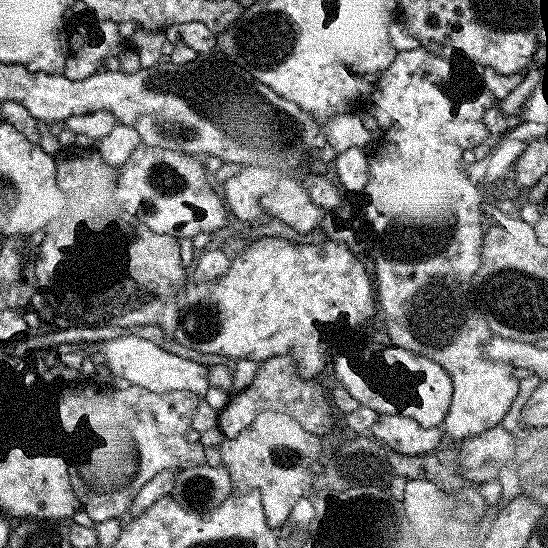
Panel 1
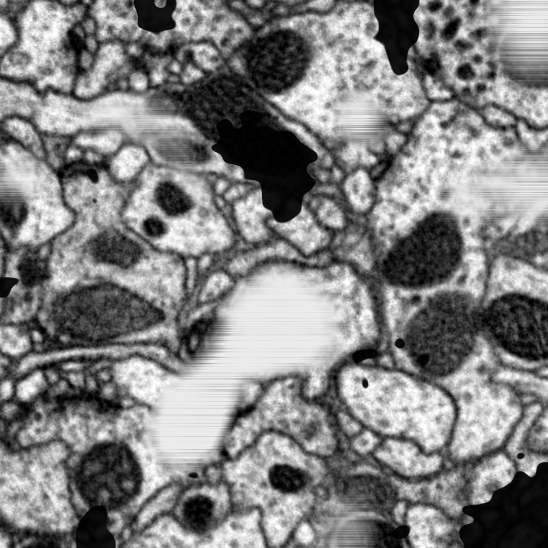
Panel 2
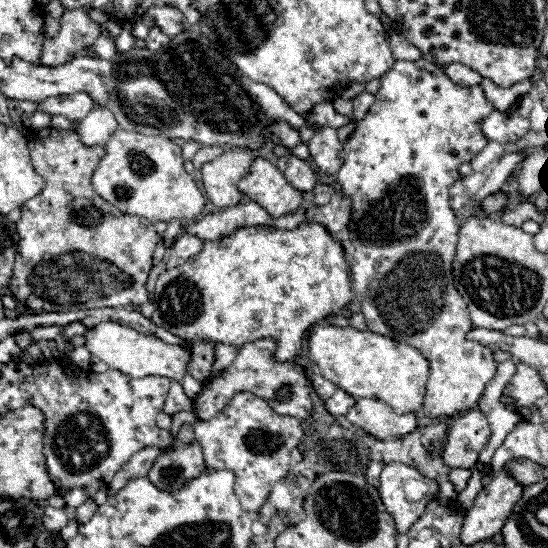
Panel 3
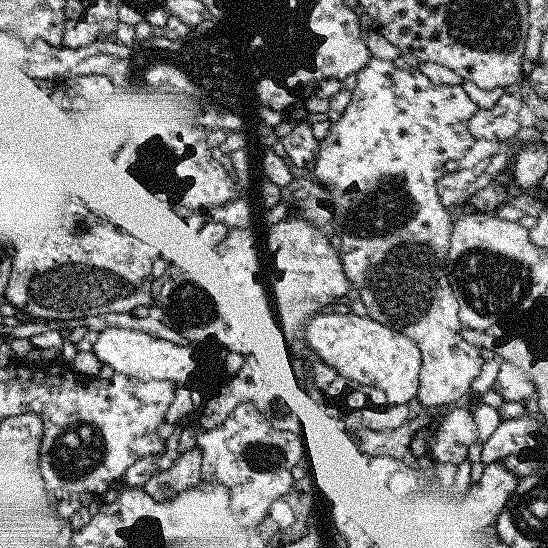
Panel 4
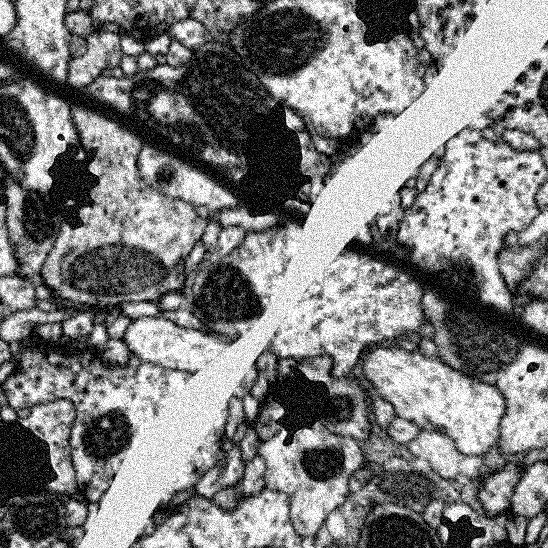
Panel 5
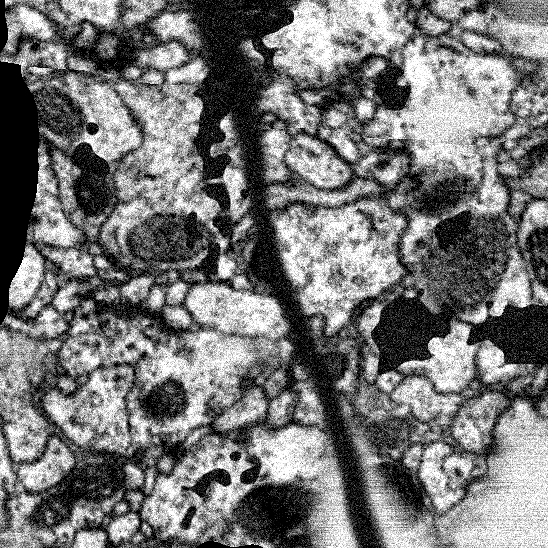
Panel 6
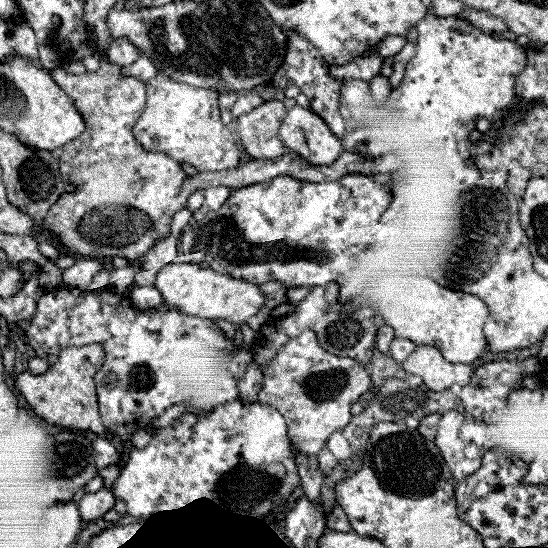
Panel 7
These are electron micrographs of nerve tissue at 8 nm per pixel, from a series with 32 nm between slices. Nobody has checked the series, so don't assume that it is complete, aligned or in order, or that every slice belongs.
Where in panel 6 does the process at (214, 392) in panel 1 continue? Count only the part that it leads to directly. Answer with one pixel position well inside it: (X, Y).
(288, 349)

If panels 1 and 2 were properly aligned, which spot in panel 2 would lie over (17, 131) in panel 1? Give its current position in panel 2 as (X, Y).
(24, 148)

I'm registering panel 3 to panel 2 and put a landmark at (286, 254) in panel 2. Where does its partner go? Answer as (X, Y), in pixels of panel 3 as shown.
(255, 217)

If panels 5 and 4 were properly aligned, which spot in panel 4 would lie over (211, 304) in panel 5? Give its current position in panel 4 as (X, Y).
(181, 313)

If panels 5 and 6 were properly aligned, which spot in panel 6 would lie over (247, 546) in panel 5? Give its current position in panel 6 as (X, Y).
(266, 482)

